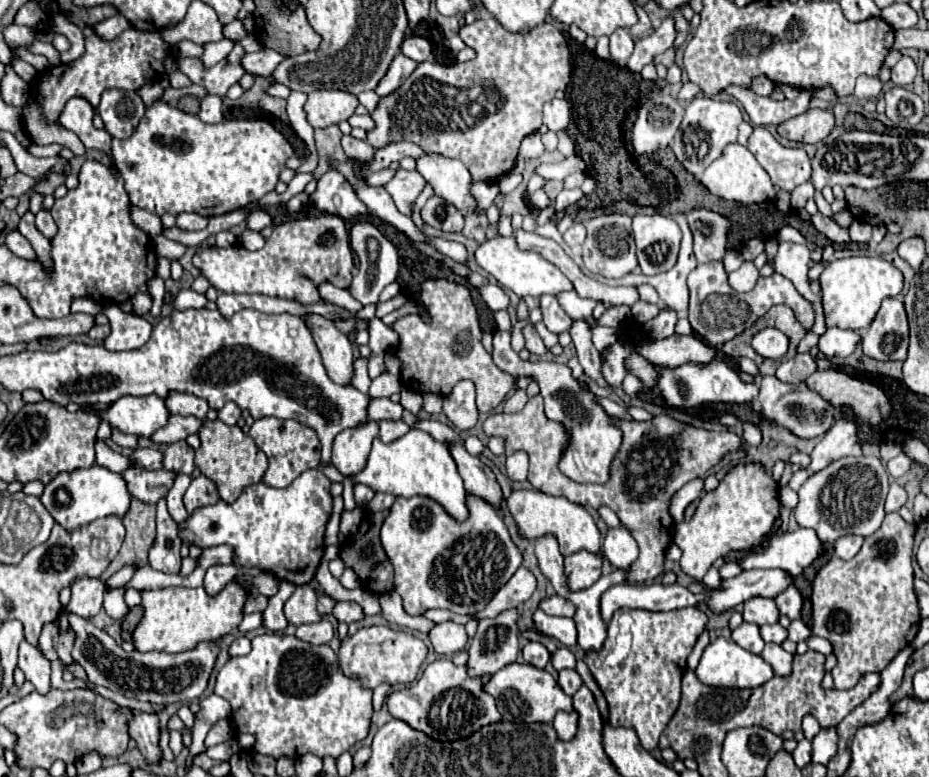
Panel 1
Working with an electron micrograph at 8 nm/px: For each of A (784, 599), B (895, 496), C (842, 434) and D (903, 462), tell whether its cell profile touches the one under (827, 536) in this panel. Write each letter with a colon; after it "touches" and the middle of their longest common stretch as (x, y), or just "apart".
A: apart
B: touches (885, 497)
C: touches (827, 465)
D: touches (887, 471)

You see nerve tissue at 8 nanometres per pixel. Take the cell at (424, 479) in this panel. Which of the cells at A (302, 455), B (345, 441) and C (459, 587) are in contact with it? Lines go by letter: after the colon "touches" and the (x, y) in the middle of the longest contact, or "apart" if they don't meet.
A: apart
B: touches (365, 463)
C: touches (441, 505)

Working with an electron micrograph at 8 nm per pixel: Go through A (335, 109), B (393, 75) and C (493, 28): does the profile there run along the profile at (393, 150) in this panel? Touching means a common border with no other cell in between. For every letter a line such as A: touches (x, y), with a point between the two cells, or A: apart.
A: apart
B: apart
C: touches (403, 140)

